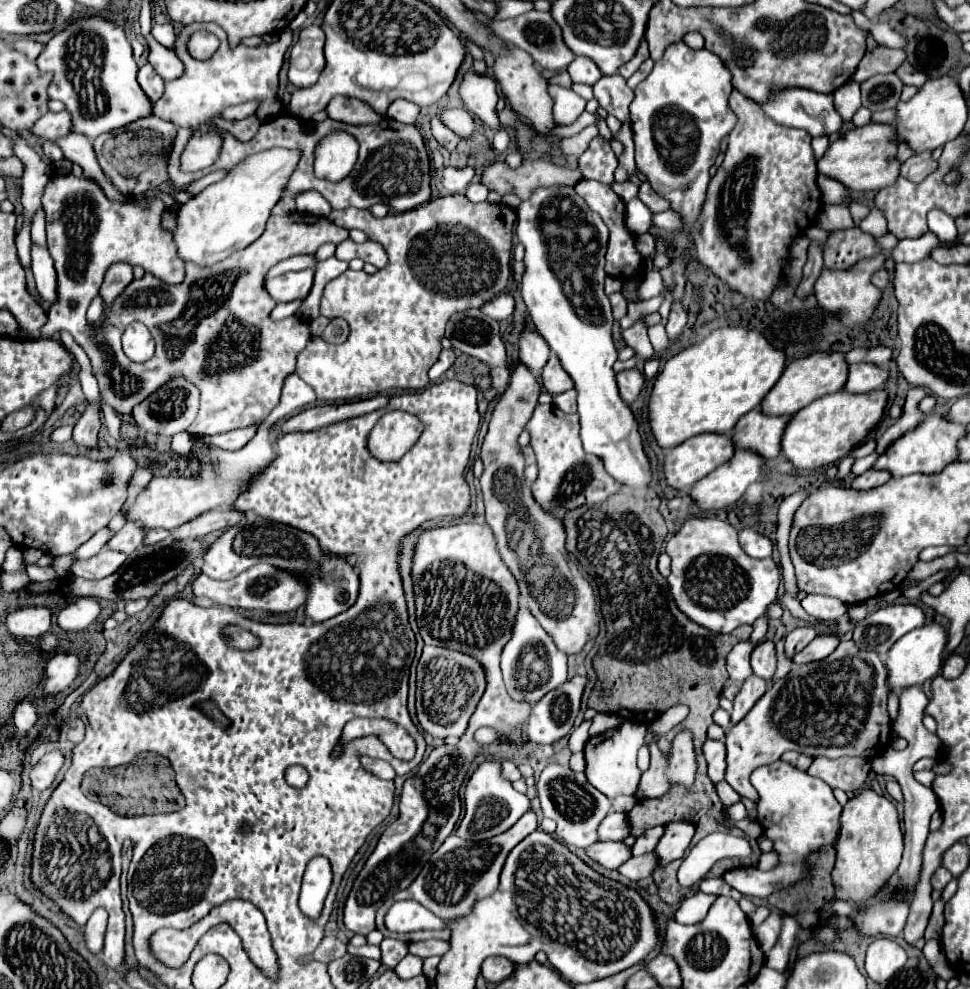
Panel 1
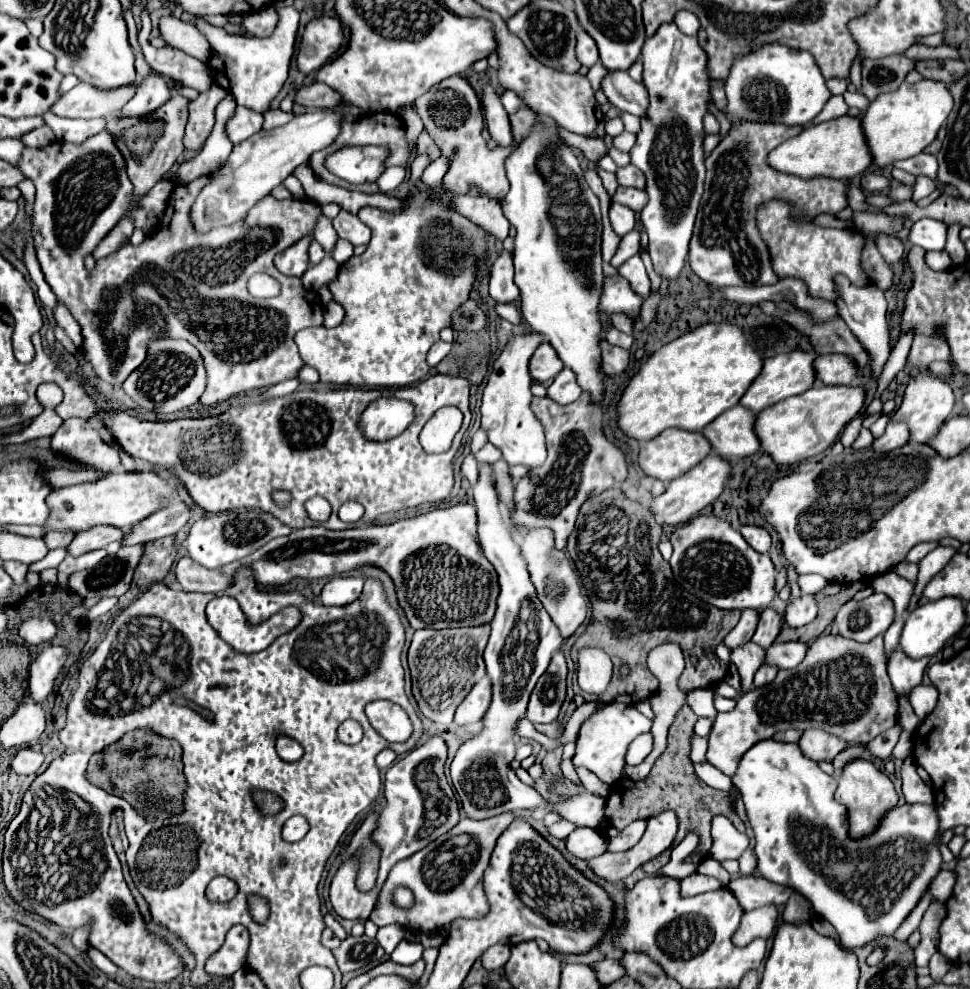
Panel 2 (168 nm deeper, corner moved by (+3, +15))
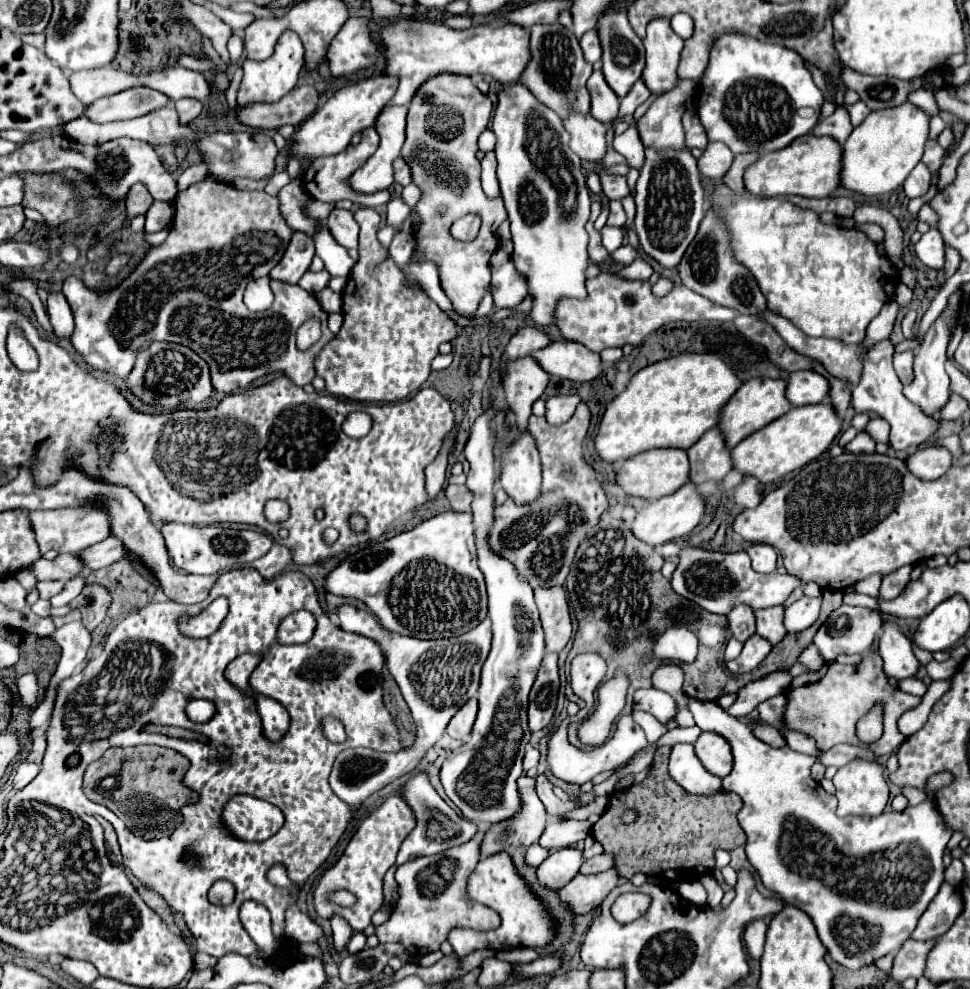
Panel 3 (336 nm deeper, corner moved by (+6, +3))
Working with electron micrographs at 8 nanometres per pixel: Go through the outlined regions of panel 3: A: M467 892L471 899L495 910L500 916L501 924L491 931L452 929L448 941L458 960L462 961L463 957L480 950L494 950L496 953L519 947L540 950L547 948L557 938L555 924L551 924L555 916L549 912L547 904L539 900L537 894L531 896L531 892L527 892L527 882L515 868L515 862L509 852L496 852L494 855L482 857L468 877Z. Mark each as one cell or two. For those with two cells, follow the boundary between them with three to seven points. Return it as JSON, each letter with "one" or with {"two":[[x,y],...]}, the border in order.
{"A":"one"}

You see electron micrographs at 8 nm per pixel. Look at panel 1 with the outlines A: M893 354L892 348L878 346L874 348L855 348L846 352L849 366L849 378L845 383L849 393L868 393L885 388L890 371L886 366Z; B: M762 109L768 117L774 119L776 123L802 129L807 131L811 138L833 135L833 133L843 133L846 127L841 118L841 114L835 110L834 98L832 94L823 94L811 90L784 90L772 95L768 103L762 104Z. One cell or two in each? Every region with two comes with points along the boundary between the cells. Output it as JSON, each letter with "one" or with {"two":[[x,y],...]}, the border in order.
{"A":{"two":[[850,365],[857,362],[873,362],[881,367],[886,367]]},"B":"one"}

